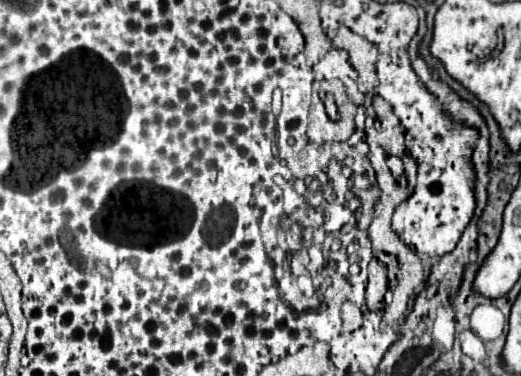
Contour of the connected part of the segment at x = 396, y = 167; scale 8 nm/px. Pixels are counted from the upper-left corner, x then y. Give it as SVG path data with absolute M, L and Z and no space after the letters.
M391 156L390 159L390 172L395 178L396 182L400 185L406 185L406 177L402 160L397 156Z

